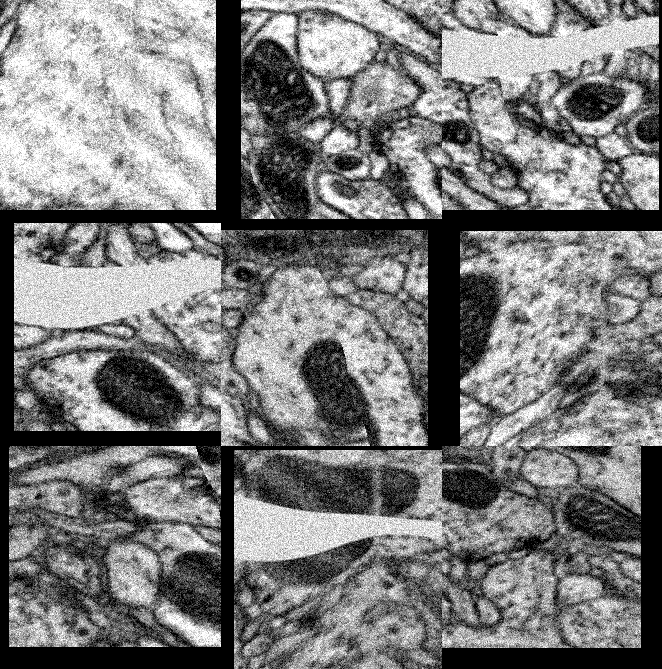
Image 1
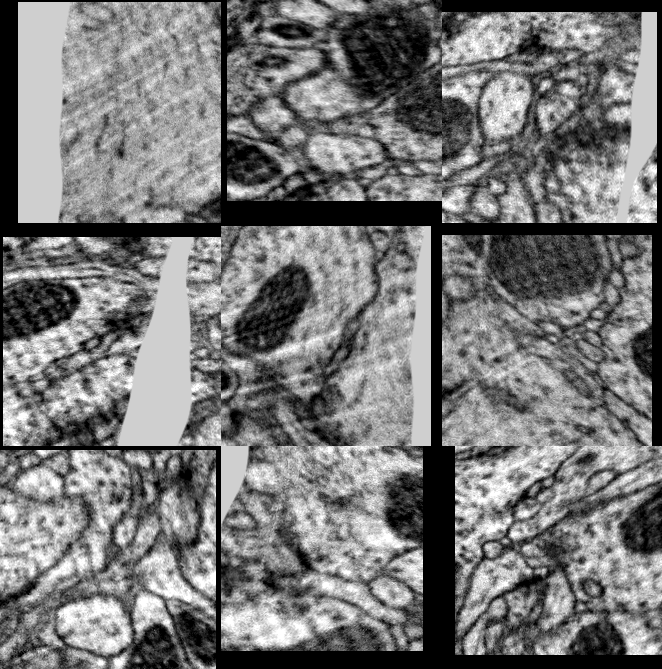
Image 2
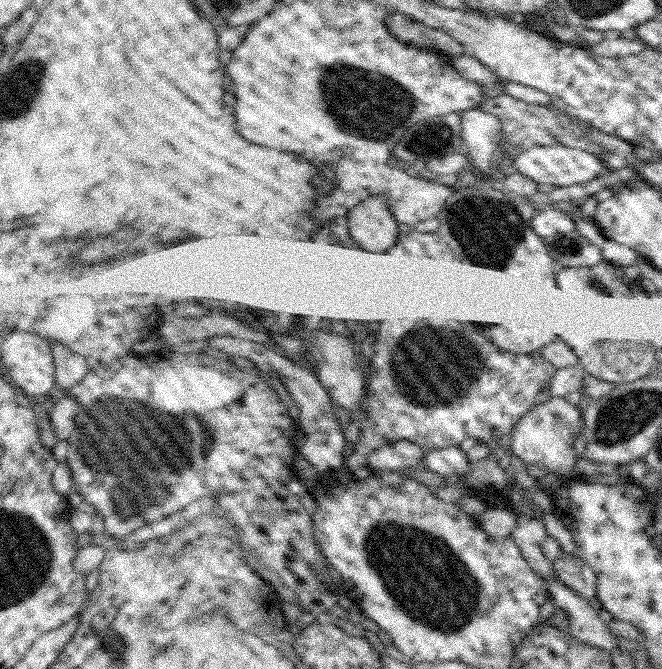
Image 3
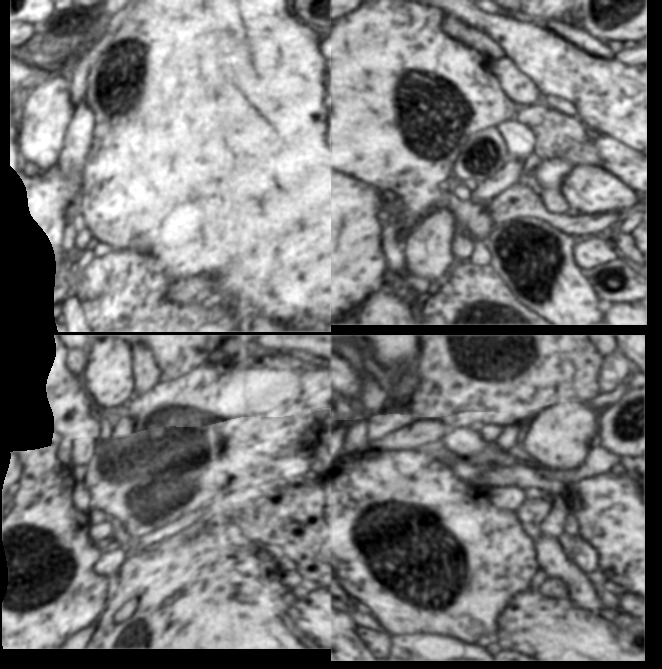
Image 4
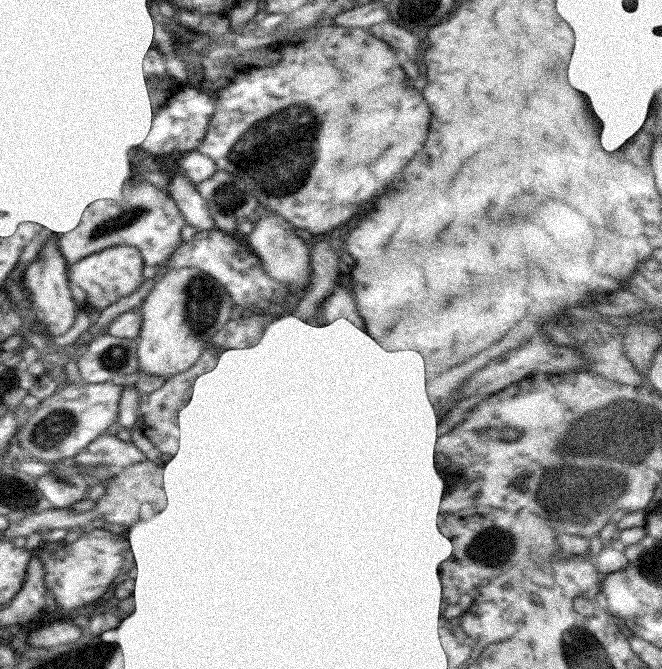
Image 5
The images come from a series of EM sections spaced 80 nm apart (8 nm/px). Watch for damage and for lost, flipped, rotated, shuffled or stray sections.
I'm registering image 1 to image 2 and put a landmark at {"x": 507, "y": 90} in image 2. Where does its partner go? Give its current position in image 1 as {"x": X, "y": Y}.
{"x": 128, "y": 549}

